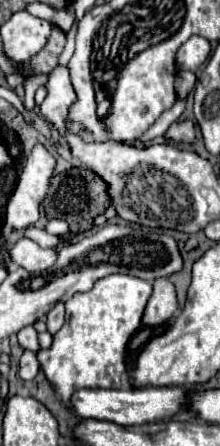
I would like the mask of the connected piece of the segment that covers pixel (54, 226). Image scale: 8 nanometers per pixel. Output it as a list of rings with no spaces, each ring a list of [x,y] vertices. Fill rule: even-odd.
[[[49,219],[49,223],[45,225],[45,231],[51,233],[51,235],[57,235],[57,237],[63,237],[63,235],[69,233],[69,227],[61,219]]]

